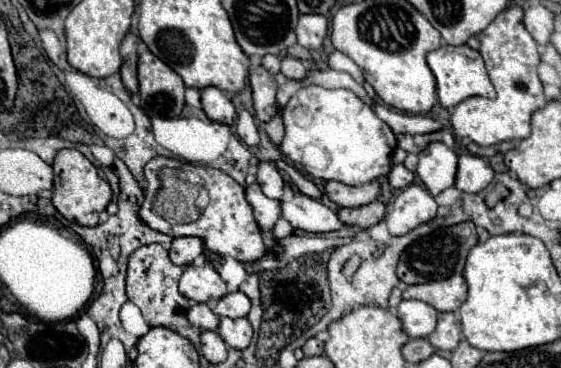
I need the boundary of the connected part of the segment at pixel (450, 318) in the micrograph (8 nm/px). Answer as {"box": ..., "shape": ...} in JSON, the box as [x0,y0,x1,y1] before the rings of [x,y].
{"box":[428,313,460,351],"shape":[[[440,313],[438,325],[428,337],[430,345],[440,351],[454,351],[460,341],[460,321],[454,313]]]}

